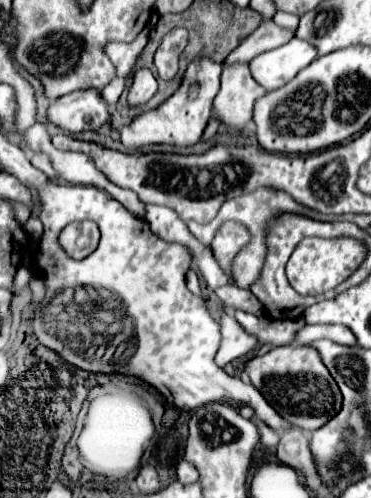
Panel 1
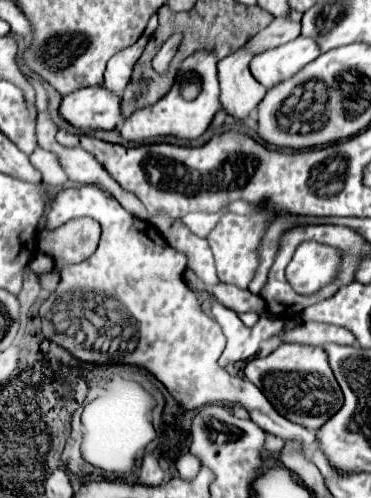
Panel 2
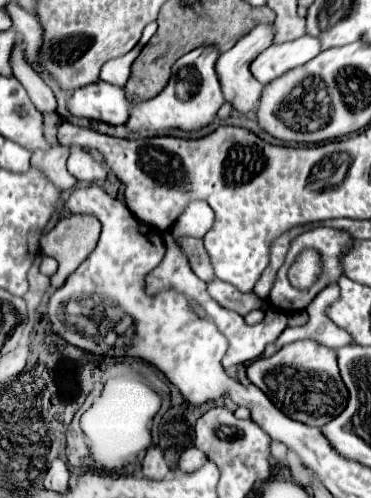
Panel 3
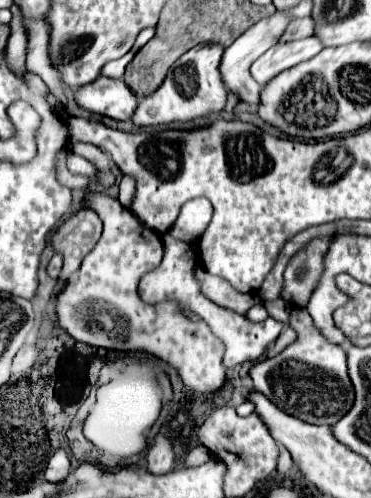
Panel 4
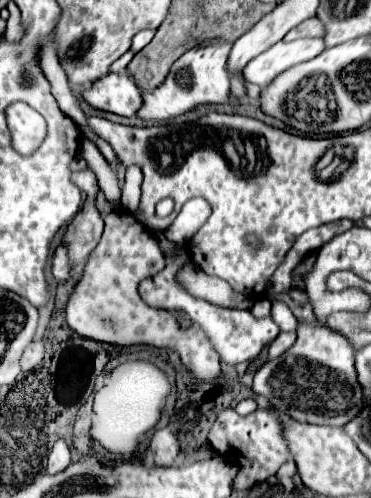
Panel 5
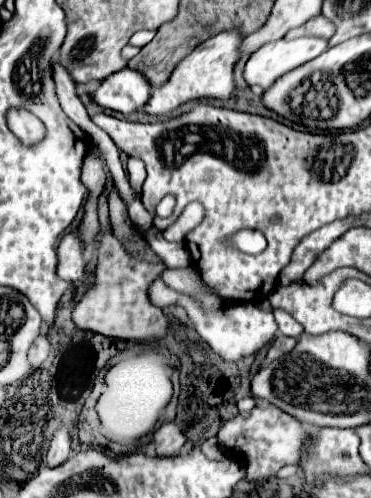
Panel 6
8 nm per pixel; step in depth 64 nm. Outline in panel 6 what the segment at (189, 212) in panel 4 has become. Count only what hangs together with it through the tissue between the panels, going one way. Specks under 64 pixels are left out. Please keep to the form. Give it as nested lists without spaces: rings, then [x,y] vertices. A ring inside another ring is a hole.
[[[192,202],[186,206],[186,212],[178,216],[178,220],[172,224],[172,228],[164,230],[164,238],[170,242],[182,242],[184,236],[196,228],[204,218],[204,206],[200,202]]]

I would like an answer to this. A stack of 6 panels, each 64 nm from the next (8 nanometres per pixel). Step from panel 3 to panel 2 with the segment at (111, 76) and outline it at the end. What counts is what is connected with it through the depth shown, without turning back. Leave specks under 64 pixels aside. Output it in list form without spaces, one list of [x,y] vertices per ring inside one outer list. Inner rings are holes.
[[[140,36],[140,40],[134,46],[114,54],[114,58],[110,59],[106,74],[104,74],[104,88],[108,92],[112,92],[112,94],[122,94],[124,92],[130,81],[134,62],[140,58],[146,47],[146,42],[148,40],[144,40],[144,36]]]

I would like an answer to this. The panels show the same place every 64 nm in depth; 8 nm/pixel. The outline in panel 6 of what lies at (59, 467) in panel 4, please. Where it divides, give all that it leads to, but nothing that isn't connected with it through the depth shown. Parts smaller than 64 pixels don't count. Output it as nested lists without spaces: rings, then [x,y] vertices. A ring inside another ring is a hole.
[[[62,426],[56,430],[56,434],[52,438],[46,462],[50,468],[56,468],[56,466],[64,464],[64,460],[68,460],[68,458],[70,458],[70,432],[68,432],[68,426]]]

